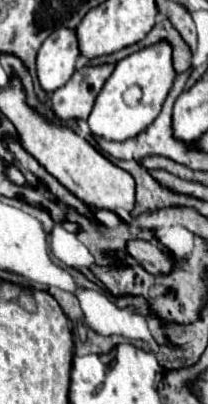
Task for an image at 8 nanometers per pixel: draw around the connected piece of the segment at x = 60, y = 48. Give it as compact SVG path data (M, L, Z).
M60 27L42 43L36 57L38 81L46 93L62 87L76 71L76 59L80 57L78 35L74 29Z

